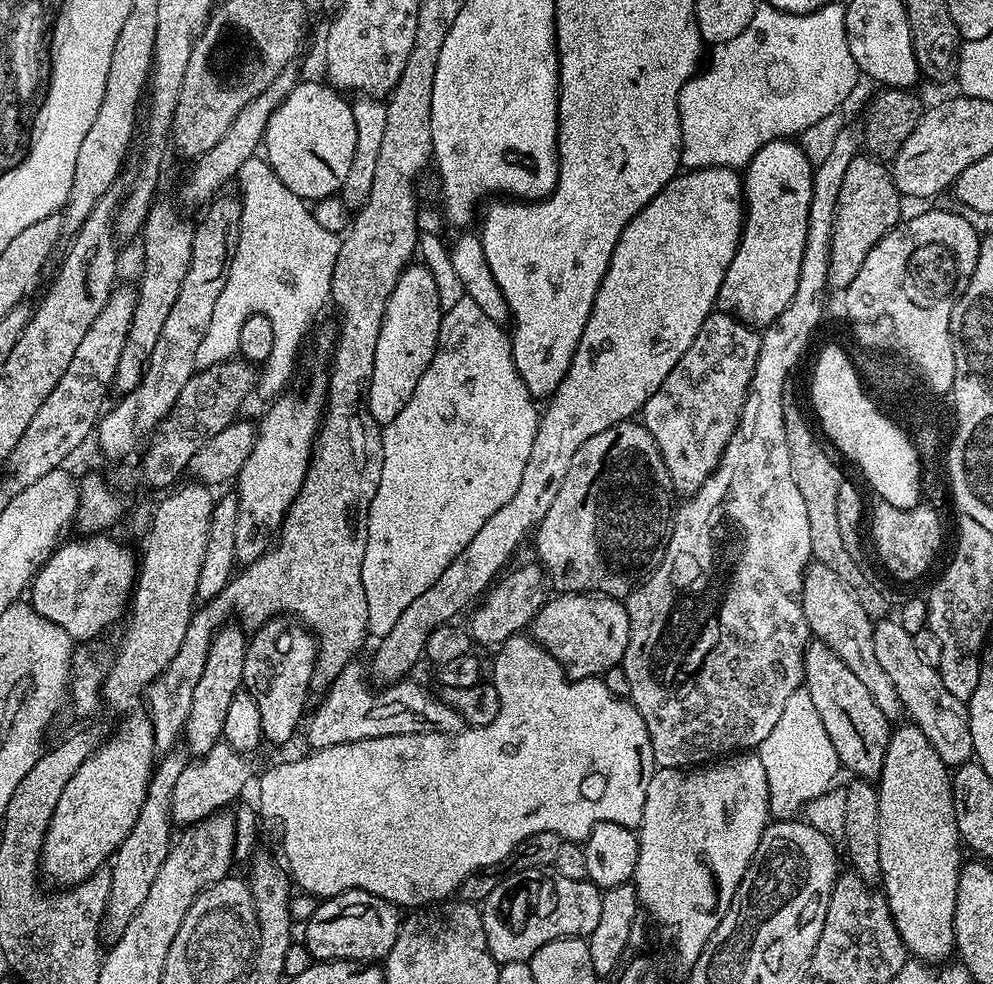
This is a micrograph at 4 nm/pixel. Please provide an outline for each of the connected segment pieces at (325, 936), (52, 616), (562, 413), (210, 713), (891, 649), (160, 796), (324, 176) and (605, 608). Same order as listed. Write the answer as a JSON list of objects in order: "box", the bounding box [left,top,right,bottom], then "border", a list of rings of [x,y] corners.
[{"box":[306,888,402,962],"border":[[[351,888],[337,896],[321,899],[308,920],[306,943],[313,961],[358,960],[380,962],[398,938],[402,912],[386,898],[361,888]]]},{"box":[30,534,138,642],"border":[[[92,534],[87,538],[80,538],[84,540],[72,540],[69,539],[67,542],[61,543],[60,547],[52,553],[52,556],[46,561],[43,566],[40,567],[39,572],[36,573],[31,585],[30,585],[30,603],[33,610],[38,614],[42,614],[42,618],[46,618],[50,622],[54,622],[58,626],[62,626],[62,630],[66,630],[69,636],[72,637],[73,641],[76,642],[92,642],[99,632],[104,632],[120,615],[125,615],[126,609],[130,604],[130,597],[134,591],[134,585],[136,583],[136,577],[138,575],[138,560],[128,548],[123,548],[116,540],[111,540],[111,535],[108,534]]]},{"box":[370,168,746,686],"border":[[[693,168],[691,170],[681,171],[673,180],[665,186],[658,195],[646,205],[640,213],[635,216],[626,226],[626,230],[622,230],[622,234],[618,238],[618,242],[614,246],[614,254],[610,258],[610,266],[606,270],[606,274],[602,278],[602,282],[598,286],[598,294],[594,298],[594,306],[590,318],[586,322],[586,330],[582,332],[582,338],[576,347],[574,358],[570,362],[570,370],[566,374],[566,378],[556,387],[556,391],[552,393],[548,404],[543,405],[542,411],[538,416],[538,423],[536,426],[536,437],[534,438],[534,446],[530,446],[530,458],[526,462],[526,467],[522,469],[522,482],[518,482],[518,490],[514,490],[514,498],[510,498],[510,502],[506,502],[506,506],[502,506],[502,510],[494,510],[494,514],[490,514],[490,518],[486,522],[486,526],[482,526],[482,530],[478,530],[478,534],[474,534],[474,538],[470,542],[470,546],[466,546],[466,550],[462,550],[462,554],[458,554],[458,558],[454,558],[454,562],[450,562],[450,566],[446,566],[446,570],[442,570],[442,578],[438,578],[438,582],[434,582],[434,586],[430,586],[430,590],[426,590],[426,594],[414,598],[414,602],[410,602],[410,606],[406,606],[406,610],[402,610],[402,618],[398,618],[398,622],[394,622],[394,626],[390,630],[390,634],[379,637],[376,648],[376,653],[372,656],[372,668],[370,664],[370,672],[377,676],[381,681],[381,685],[387,686],[395,684],[397,680],[403,680],[409,675],[408,672],[415,666],[419,660],[422,660],[424,651],[426,650],[426,642],[430,638],[430,634],[439,624],[446,624],[457,619],[463,608],[471,609],[485,595],[485,592],[493,585],[493,582],[501,575],[502,569],[508,562],[508,558],[515,552],[516,547],[523,542],[524,539],[531,537],[536,529],[540,527],[542,518],[546,514],[546,510],[550,510],[550,506],[554,503],[554,497],[558,494],[558,490],[562,487],[562,481],[566,478],[566,470],[570,466],[570,458],[574,458],[574,454],[578,450],[578,446],[582,446],[582,442],[586,442],[586,438],[590,438],[594,434],[602,434],[602,430],[606,430],[615,424],[622,424],[633,419],[632,416],[641,411],[646,401],[650,398],[650,394],[654,394],[654,390],[658,390],[658,386],[662,386],[662,382],[666,378],[666,374],[670,374],[670,370],[674,370],[674,366],[678,366],[678,358],[682,358],[682,354],[686,354],[686,350],[690,350],[690,342],[694,342],[694,338],[698,334],[698,330],[702,330],[702,322],[706,322],[706,318],[717,307],[716,299],[720,293],[722,286],[722,278],[726,278],[726,270],[730,266],[730,262],[736,253],[736,247],[740,245],[740,234],[744,230],[744,213],[746,209],[744,206],[744,181],[741,173],[735,168]]]},{"box":[182,626,248,757],"border":[[[225,626],[216,633],[210,644],[206,667],[202,670],[202,678],[198,678],[198,686],[194,686],[194,702],[190,702],[190,716],[186,718],[182,733],[183,747],[193,757],[205,756],[214,745],[221,743],[230,702],[234,702],[234,694],[241,691],[244,682],[244,659],[248,642],[245,629]]]},{"box":[872,619,974,770],"border":[[[877,619],[872,626],[872,637],[874,655],[877,656],[882,670],[886,670],[890,682],[894,682],[894,690],[898,690],[898,698],[902,698],[907,719],[917,724],[922,734],[926,734],[926,738],[930,738],[930,746],[938,750],[938,758],[942,758],[942,762],[948,765],[949,769],[955,770],[960,765],[969,763],[974,753],[967,703],[954,698],[954,694],[950,694],[950,690],[942,686],[939,671],[922,662],[918,650],[914,650],[912,635],[902,630],[899,619]]]},{"box":[102,750,189,942],"border":[[[168,750],[159,757],[158,763],[152,769],[152,781],[148,784],[146,802],[142,802],[142,814],[138,814],[134,830],[126,834],[122,846],[110,861],[110,898],[104,911],[102,925],[102,936],[105,941],[114,942],[122,938],[126,926],[130,926],[130,918],[134,918],[138,906],[146,902],[146,894],[150,894],[150,885],[158,875],[158,870],[162,870],[162,862],[166,862],[166,854],[174,839],[170,794],[188,763],[189,757],[183,751]]]},{"box":[262,80,354,202],"border":[[[312,80],[305,84],[304,81],[298,82],[288,91],[288,97],[276,107],[274,114],[270,114],[264,131],[262,152],[282,184],[304,201],[315,202],[336,196],[346,182],[346,174],[354,158],[354,114],[351,103],[327,83],[315,84]]]},{"box":[530,592,630,680],"border":[[[569,592],[553,595],[538,610],[530,625],[530,635],[553,656],[571,679],[585,680],[587,676],[603,677],[611,668],[619,668],[624,663],[626,646],[630,642],[630,618],[627,607],[619,599],[599,594]]]}]

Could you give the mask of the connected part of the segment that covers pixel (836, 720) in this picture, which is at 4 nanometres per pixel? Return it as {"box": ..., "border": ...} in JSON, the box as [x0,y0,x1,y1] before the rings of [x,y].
{"box":[804,639,890,778],"border":[[[813,639],[804,652],[804,683],[810,699],[826,726],[829,745],[838,754],[841,765],[852,771],[856,778],[879,777],[886,762],[886,746],[890,735],[890,721],[878,710],[874,698],[862,686],[862,681],[854,675],[854,670],[846,667],[846,662],[830,650],[823,642]]]}

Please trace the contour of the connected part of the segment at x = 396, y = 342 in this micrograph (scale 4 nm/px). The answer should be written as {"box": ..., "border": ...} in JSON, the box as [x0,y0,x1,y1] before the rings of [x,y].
{"box":[368,262,442,426],"border":[[[413,262],[405,268],[400,276],[400,281],[394,286],[394,294],[390,294],[390,298],[386,302],[386,314],[382,318],[382,334],[378,334],[378,351],[374,354],[374,374],[370,382],[370,390],[368,391],[368,409],[377,424],[383,426],[394,422],[394,418],[398,418],[398,414],[402,414],[402,406],[406,406],[406,402],[410,402],[410,394],[414,394],[414,386],[418,386],[418,378],[422,378],[422,374],[426,374],[426,366],[430,366],[430,362],[436,353],[436,343],[438,342],[438,334],[440,333],[440,318],[442,315],[442,304],[440,308],[440,288],[436,285],[437,273],[427,268],[423,262]]]}

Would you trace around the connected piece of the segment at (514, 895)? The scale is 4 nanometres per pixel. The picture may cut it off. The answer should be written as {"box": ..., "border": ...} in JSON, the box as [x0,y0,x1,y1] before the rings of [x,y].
{"box":[480,868,602,965],"border":[[[521,868],[505,875],[480,908],[486,946],[490,946],[490,954],[499,965],[528,961],[546,942],[558,938],[586,938],[598,926],[601,915],[602,892],[591,880],[562,878],[555,871],[542,868]]]}

